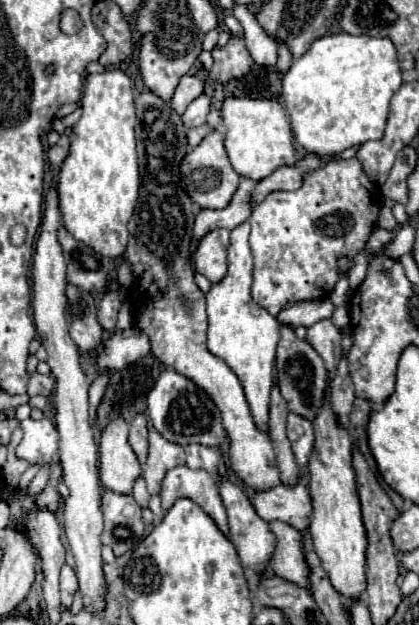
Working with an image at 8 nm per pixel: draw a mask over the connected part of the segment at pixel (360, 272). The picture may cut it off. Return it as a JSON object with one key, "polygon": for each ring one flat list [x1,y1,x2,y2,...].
{"polygon":[[360,253,358,255,358,259,356,259,356,265,354,265,354,269,350,271,350,275,348,275,348,283,350,283,350,289,354,291,360,283,362,283,362,279,366,277,366,259,364,259,364,253]]}

